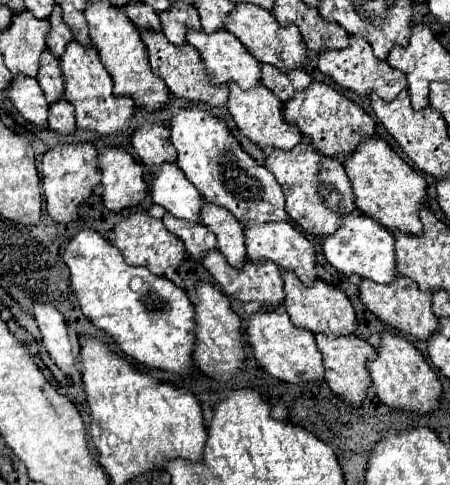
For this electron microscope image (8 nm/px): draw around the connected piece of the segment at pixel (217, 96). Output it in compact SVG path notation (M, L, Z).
M150 30L142 32L142 42L148 50L148 60L150 60L152 72L156 72L156 76L166 82L166 86L170 88L170 92L176 98L182 98L182 100L188 100L188 102L210 104L214 108L226 108L226 102L228 102L228 96L230 96L228 86L216 88L216 86L210 84L210 78L204 74L204 62L200 60L200 54L190 44L184 44L184 48L178 48L178 46L170 44L164 34L150 32Z

